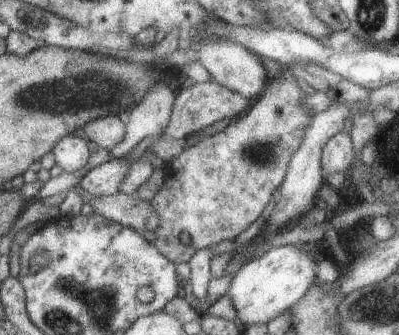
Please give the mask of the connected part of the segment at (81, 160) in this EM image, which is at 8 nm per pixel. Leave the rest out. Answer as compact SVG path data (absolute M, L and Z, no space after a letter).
M67 135L60 138L52 148L56 164L63 172L81 171L88 163L91 152L88 140L79 136Z

